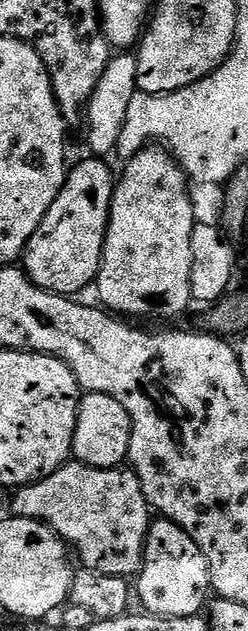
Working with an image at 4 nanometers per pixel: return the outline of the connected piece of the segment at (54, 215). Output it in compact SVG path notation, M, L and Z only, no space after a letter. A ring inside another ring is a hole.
M101 158L81 160L68 169L65 185L59 190L51 210L39 222L39 230L31 234L23 257L23 272L32 283L45 292L73 298L96 281L105 249L109 211L113 201L115 172Z

